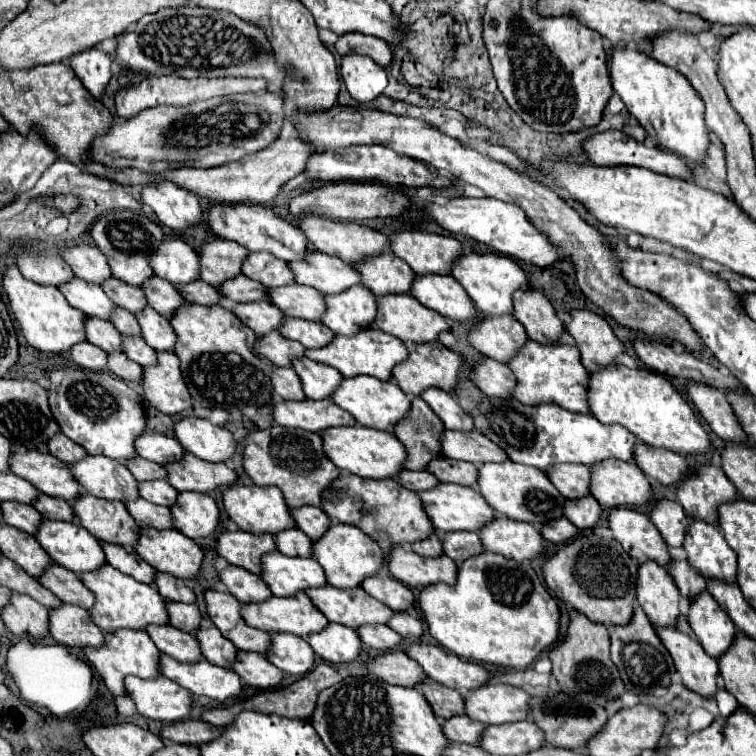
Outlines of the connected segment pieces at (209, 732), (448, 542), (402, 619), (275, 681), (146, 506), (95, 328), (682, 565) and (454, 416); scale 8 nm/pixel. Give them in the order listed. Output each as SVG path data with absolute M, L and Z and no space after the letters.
M180 721L166 725L160 733L162 739L174 741L174 743L188 743L188 745L204 745L222 735L222 729L206 723L206 721Z
M468 531L446 533L442 539L442 547L444 547L444 555L454 559L456 563L462 563L464 559L470 559L472 555L480 555L480 551L484 551L484 545L480 543L480 535Z
M396 613L390 621L388 627L392 627L396 633L400 633L406 641L418 641L424 633L424 625L418 617L412 613Z
M240 651L238 661L234 663L232 669L244 679L246 685L254 685L262 691L272 691L280 687L284 679L284 673L272 663L268 663L266 657L260 653Z
M136 499L136 501L126 501L124 503L126 509L130 511L130 515L146 527L156 527L156 529L172 529L172 517L170 517L170 507L160 507L160 505L152 505L144 499Z
M88 317L88 321L86 321L86 337L88 337L90 343L94 343L96 347L100 347L104 351L124 351L120 347L122 335L116 331L116 327L112 327L110 321Z
M672 561L672 567L668 567L668 573L676 581L680 595L688 601L692 601L696 595L700 595L706 589L706 579L700 573L696 573L688 565L688 561Z
M426 389L422 399L436 411L436 415L444 421L446 429L452 431L474 431L474 419L472 415L464 413L458 401L440 389Z

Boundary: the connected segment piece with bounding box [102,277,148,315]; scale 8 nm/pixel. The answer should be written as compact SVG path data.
M108 279L106 283L102 283L104 293L122 309L138 315L144 307L148 307L146 299L144 299L144 291L140 287L132 287L128 283L122 283L120 279Z

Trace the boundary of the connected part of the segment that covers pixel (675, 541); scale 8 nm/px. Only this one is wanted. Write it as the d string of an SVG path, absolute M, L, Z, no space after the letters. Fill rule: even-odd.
M666 499L658 501L650 515L652 515L652 523L658 527L664 541L670 547L682 547L690 519L684 513L684 509L680 507L680 503L666 501Z

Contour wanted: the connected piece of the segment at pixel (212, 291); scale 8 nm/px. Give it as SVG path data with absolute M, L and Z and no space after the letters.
M196 281L196 283L188 283L188 285L176 285L176 289L182 293L184 299L188 299L188 303L196 303L196 305L218 305L222 295L218 291L218 287L212 287L204 281Z

